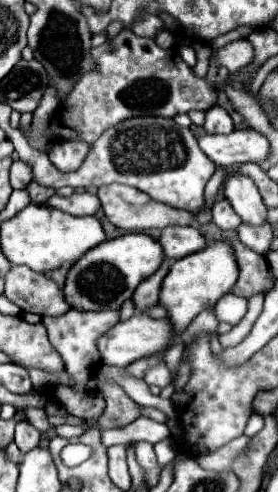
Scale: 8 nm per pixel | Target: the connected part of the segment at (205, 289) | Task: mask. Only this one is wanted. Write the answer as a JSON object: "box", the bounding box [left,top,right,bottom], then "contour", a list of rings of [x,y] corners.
{"box":[160,241,238,333],"contour":[[[214,241],[212,245],[190,253],[182,259],[176,259],[164,277],[160,289],[160,303],[168,309],[170,321],[174,323],[176,333],[184,333],[192,319],[206,309],[212,309],[220,297],[232,291],[238,281],[238,261],[234,257],[234,249],[228,241]]]}

